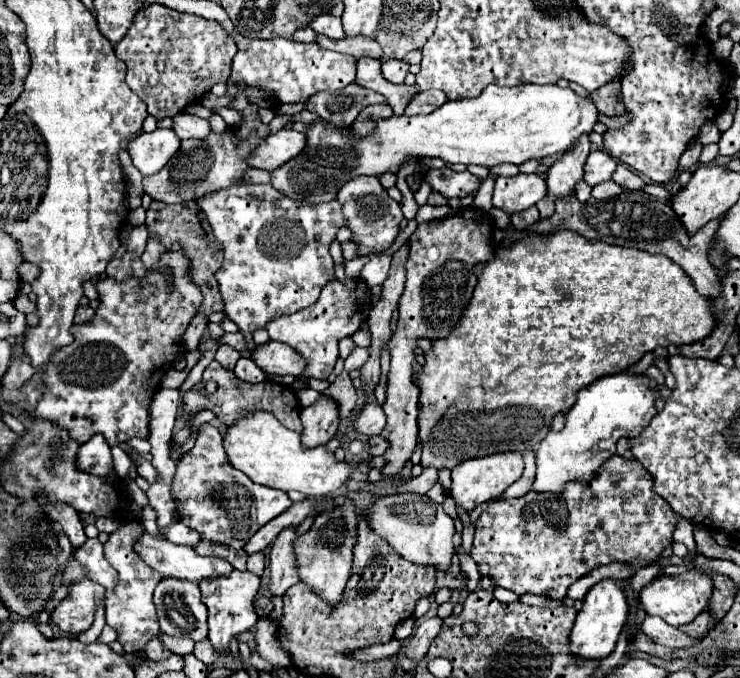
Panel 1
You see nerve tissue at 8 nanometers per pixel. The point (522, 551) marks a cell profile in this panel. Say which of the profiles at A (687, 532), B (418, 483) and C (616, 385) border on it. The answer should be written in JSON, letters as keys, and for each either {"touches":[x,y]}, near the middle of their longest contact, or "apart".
{"A":{"touches":[674,528]},"B":"apart","C":{"touches":[574,480]}}

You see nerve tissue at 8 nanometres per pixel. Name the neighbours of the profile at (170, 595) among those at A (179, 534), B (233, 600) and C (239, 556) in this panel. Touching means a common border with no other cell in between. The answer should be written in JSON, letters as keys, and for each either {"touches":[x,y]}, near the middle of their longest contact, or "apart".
{"A":"apart","B":{"touches":[207,609]},"C":"apart"}

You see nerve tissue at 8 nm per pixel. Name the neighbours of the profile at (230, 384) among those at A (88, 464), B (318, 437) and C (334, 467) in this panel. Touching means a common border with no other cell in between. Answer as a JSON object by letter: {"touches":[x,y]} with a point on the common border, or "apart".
{"A":"apart","B":{"touches":[300,421]},"C":{"touches":[271,414]}}

